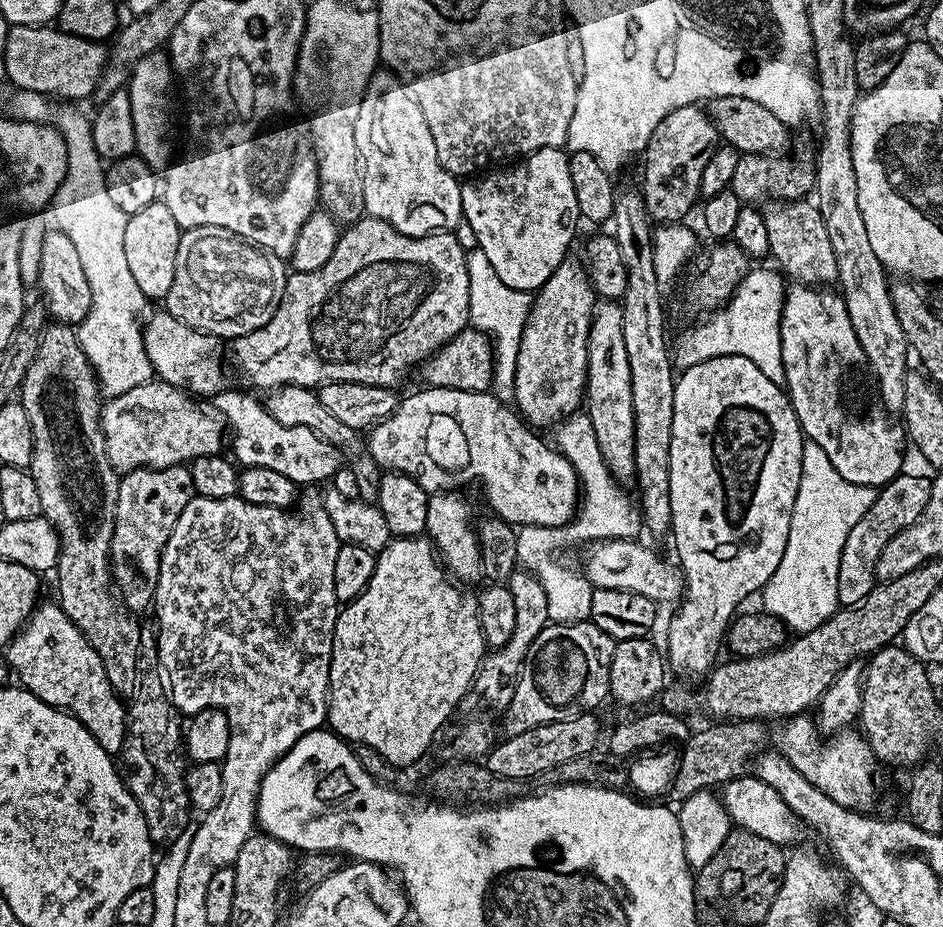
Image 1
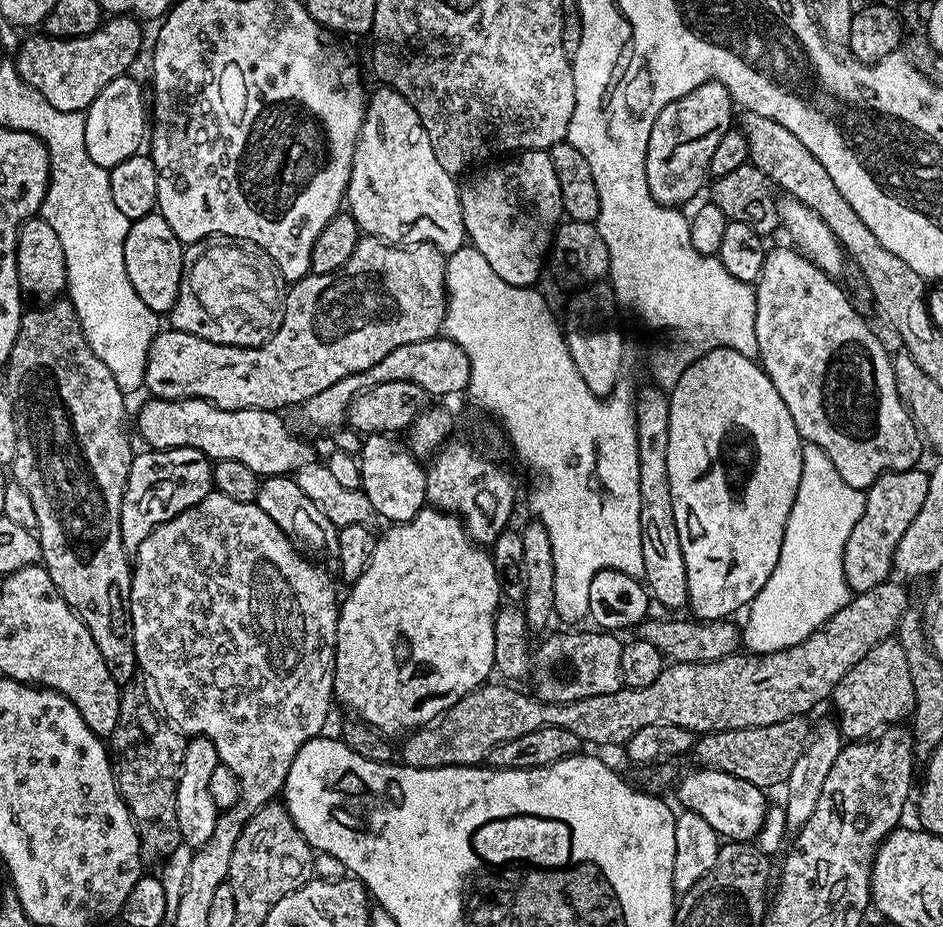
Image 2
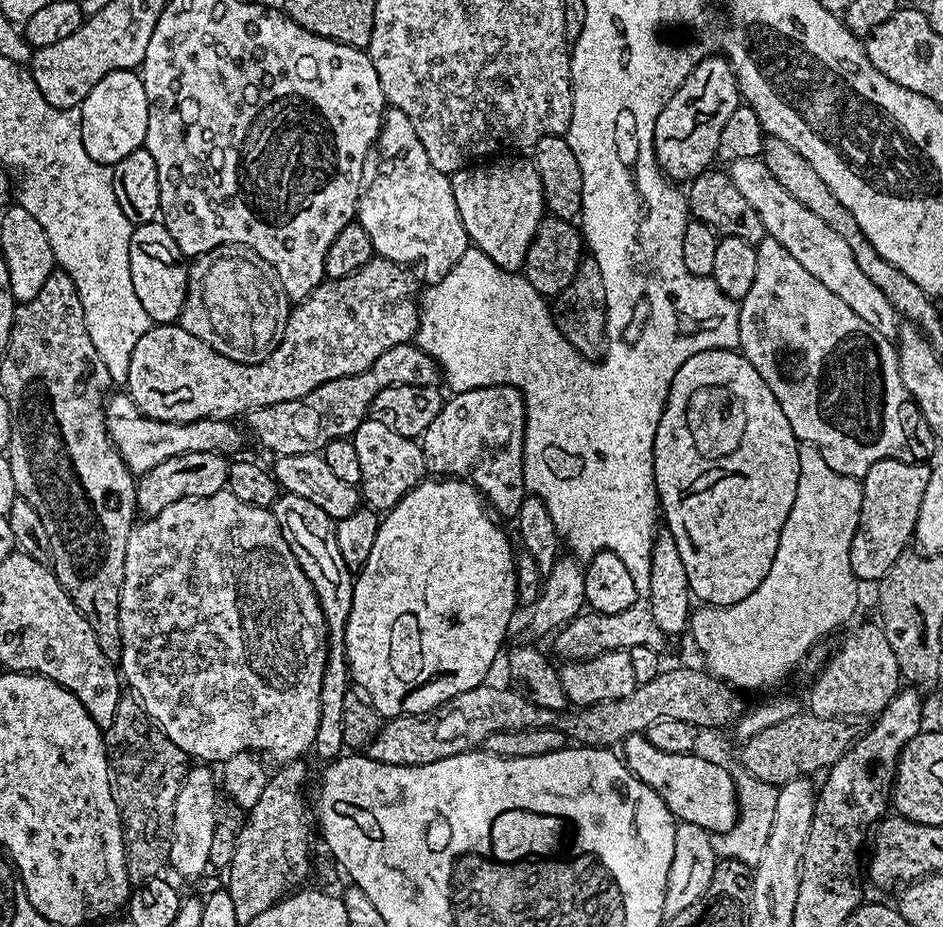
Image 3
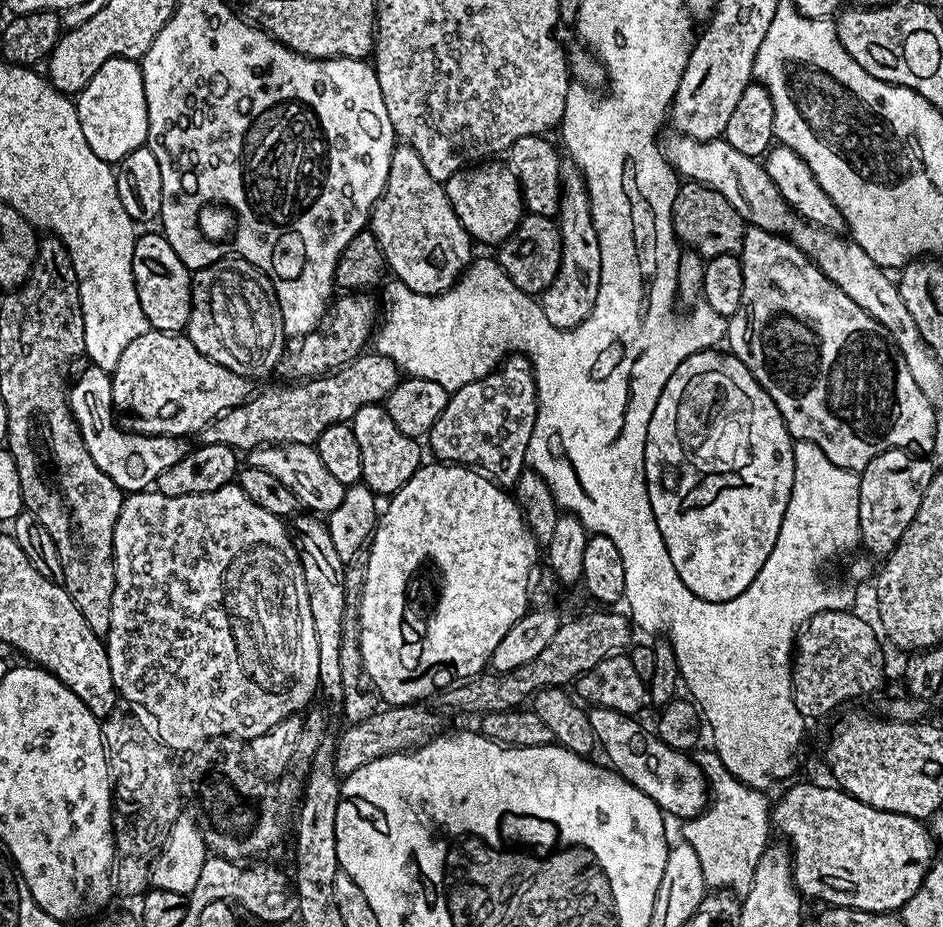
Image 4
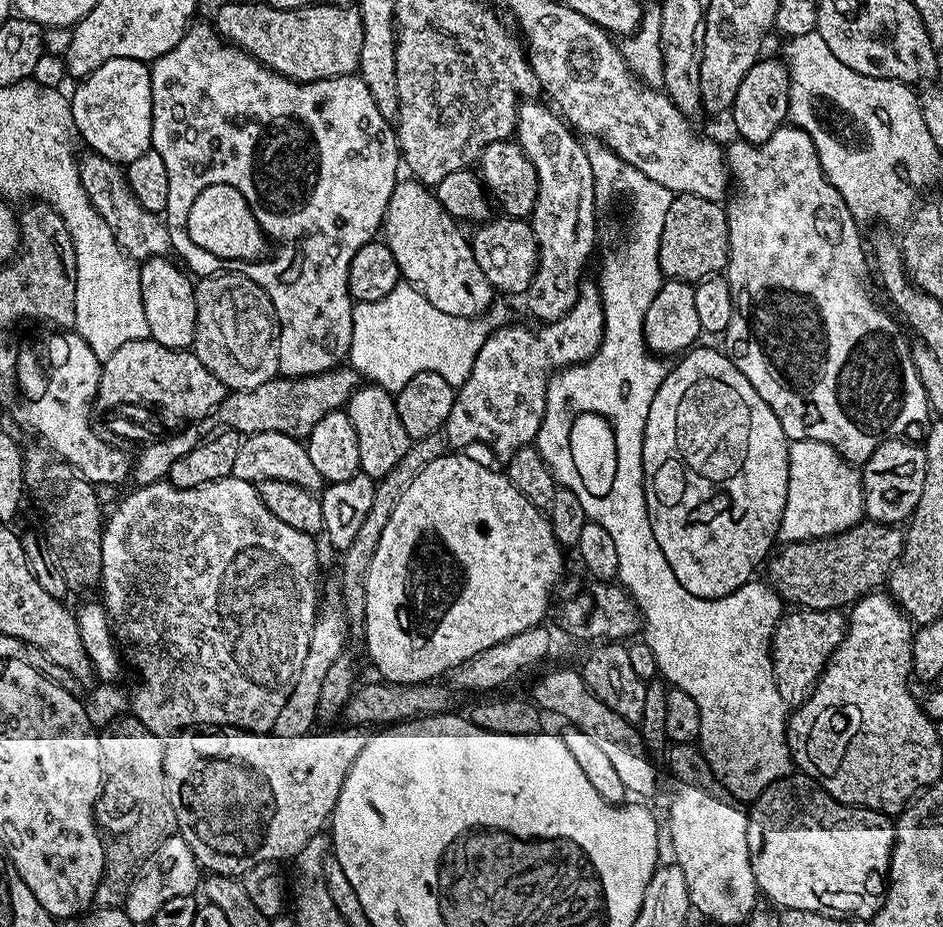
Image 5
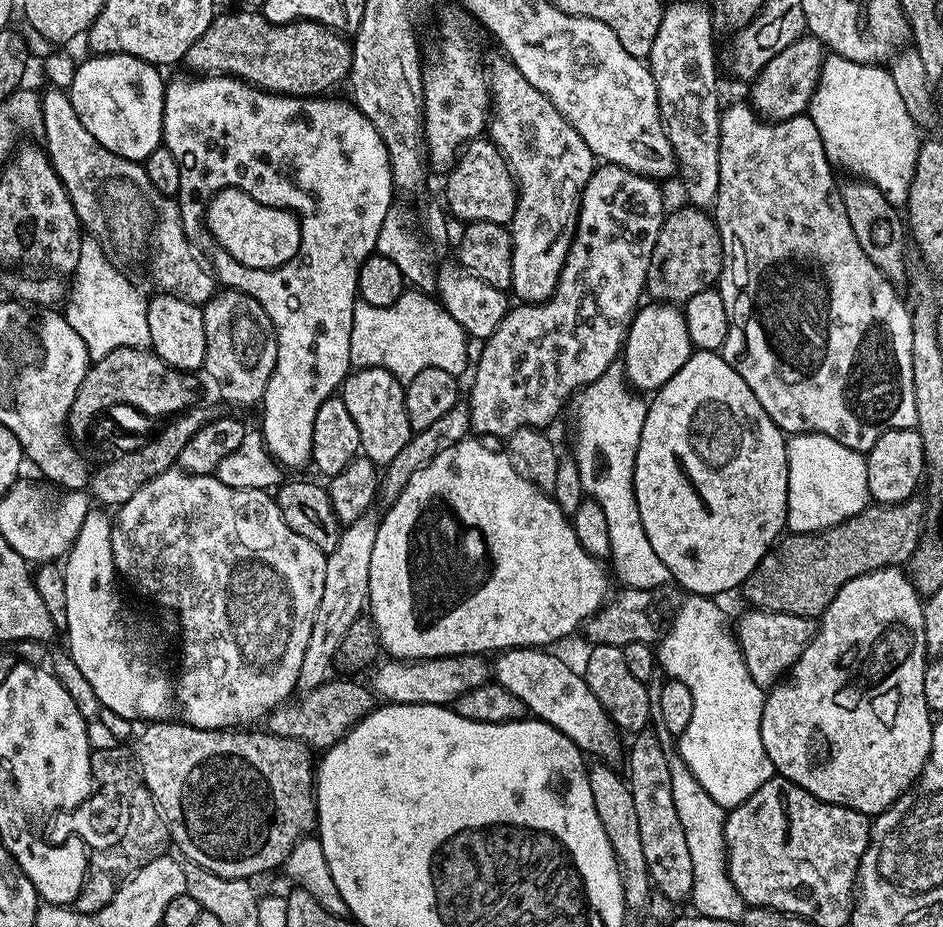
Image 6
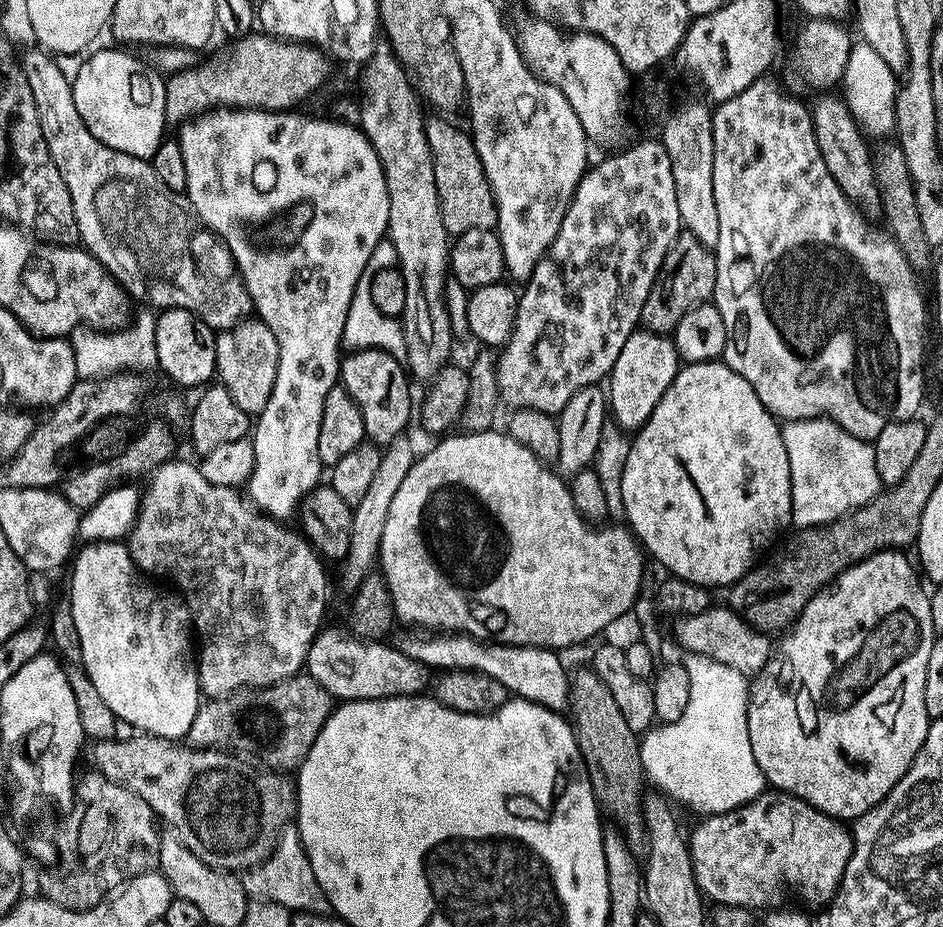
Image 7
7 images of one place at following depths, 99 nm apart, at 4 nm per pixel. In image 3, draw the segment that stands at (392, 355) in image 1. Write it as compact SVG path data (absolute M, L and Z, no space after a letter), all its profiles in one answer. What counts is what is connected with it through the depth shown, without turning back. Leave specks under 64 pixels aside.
M373 258L366 262L366 266L354 270L354 274L346 274L346 278L325 279L305 300L299 301L289 311L278 346L270 358L257 364L234 362L218 354L218 350L206 346L202 338L194 338L194 334L187 332L178 322L153 324L146 334L142 334L142 338L138 338L138 346L134 346L134 354L130 354L126 385L128 397L135 402L138 411L162 422L185 424L195 420L232 420L256 408L302 398L310 394L310 390L326 382L334 382L334 378L358 374L382 358L386 350L407 344L416 335L416 328L420 325L417 292L404 272L407 271L392 260Z

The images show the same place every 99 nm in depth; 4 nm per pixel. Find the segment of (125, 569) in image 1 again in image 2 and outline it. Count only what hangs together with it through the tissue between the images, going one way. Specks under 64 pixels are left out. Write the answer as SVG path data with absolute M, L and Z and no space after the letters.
M162 448L159 450L137 451L132 457L132 465L128 467L126 478L126 490L122 494L122 514L120 515L120 529L122 530L122 542L125 549L135 550L142 546L146 538L158 526L170 522L178 514L190 510L202 498L206 498L213 492L212 466L213 461L208 459L207 454L197 448Z

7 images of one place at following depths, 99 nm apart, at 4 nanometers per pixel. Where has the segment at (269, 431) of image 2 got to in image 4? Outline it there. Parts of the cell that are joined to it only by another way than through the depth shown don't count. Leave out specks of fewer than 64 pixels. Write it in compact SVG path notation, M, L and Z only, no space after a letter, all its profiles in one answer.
M88 366L77 378L76 385L68 388L68 407L72 409L90 458L94 458L94 466L125 494L151 489L156 479L170 470L174 462L182 462L190 450L189 441L184 438L153 436L140 430L123 432L120 428L100 428L112 408L112 377L95 366Z

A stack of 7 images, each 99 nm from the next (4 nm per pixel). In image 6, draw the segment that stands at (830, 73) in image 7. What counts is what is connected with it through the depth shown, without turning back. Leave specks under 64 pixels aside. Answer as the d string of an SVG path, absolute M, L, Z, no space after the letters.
M805 34L790 42L790 46L786 46L786 50L779 52L775 58L770 58L770 62L762 66L762 70L750 84L750 103L756 115L769 122L805 115L816 89L816 82L820 78L825 55L824 45L815 36Z

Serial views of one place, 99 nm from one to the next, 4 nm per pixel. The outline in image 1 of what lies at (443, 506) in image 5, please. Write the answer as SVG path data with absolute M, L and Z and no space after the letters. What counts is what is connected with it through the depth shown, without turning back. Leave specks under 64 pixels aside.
M423 535L402 536L393 538L376 557L374 574L370 578L368 588L358 598L347 601L339 609L334 626L334 638L332 639L332 661L330 662L330 678L328 679L328 715L326 724L331 731L335 732L341 740L349 745L365 744L372 750L378 750L386 762L390 762L397 770L408 768L416 764L428 752L436 731L452 716L452 711L467 697L472 689L472 683L480 664L486 655L486 645L482 626L480 625L480 601L477 593L463 592L461 585L453 577L449 576L444 565L440 563L431 540Z

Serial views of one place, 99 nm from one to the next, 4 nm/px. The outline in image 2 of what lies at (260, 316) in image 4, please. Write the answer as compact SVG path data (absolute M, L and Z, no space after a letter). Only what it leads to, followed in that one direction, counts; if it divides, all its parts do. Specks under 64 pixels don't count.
M207 236L185 247L180 296L170 313L171 327L175 331L194 334L226 346L257 348L274 335L278 326L282 326L285 295L284 275L278 270L274 258L262 250L262 246L233 236Z

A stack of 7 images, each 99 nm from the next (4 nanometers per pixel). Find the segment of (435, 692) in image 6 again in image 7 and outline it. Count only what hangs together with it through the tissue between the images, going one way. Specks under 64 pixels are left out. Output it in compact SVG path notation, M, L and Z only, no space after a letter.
M332 628L321 629L317 633L315 642L311 644L305 660L307 675L315 678L315 681L335 699L343 702L346 700L381 700L384 697L414 696L423 693L427 689L424 688L427 684L429 687L430 669L422 662L402 654L395 645L383 641L362 640L347 631L344 632Z

